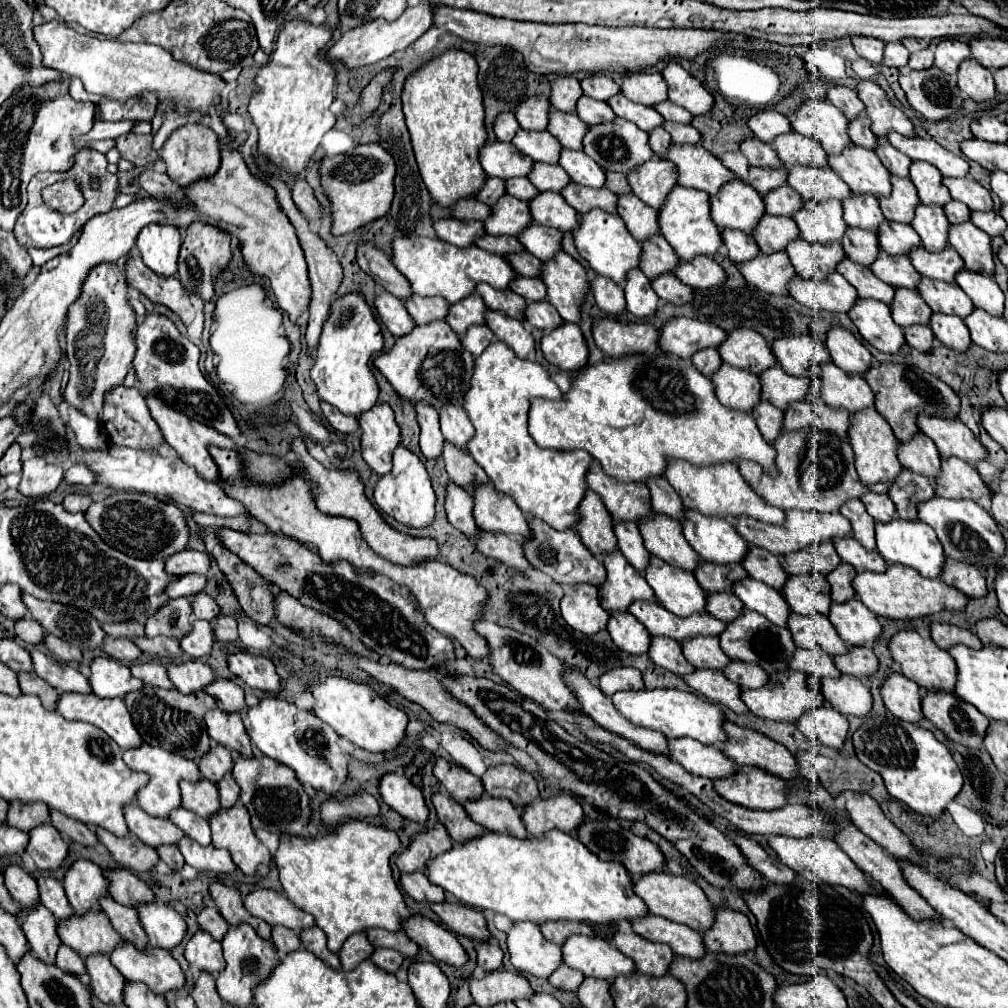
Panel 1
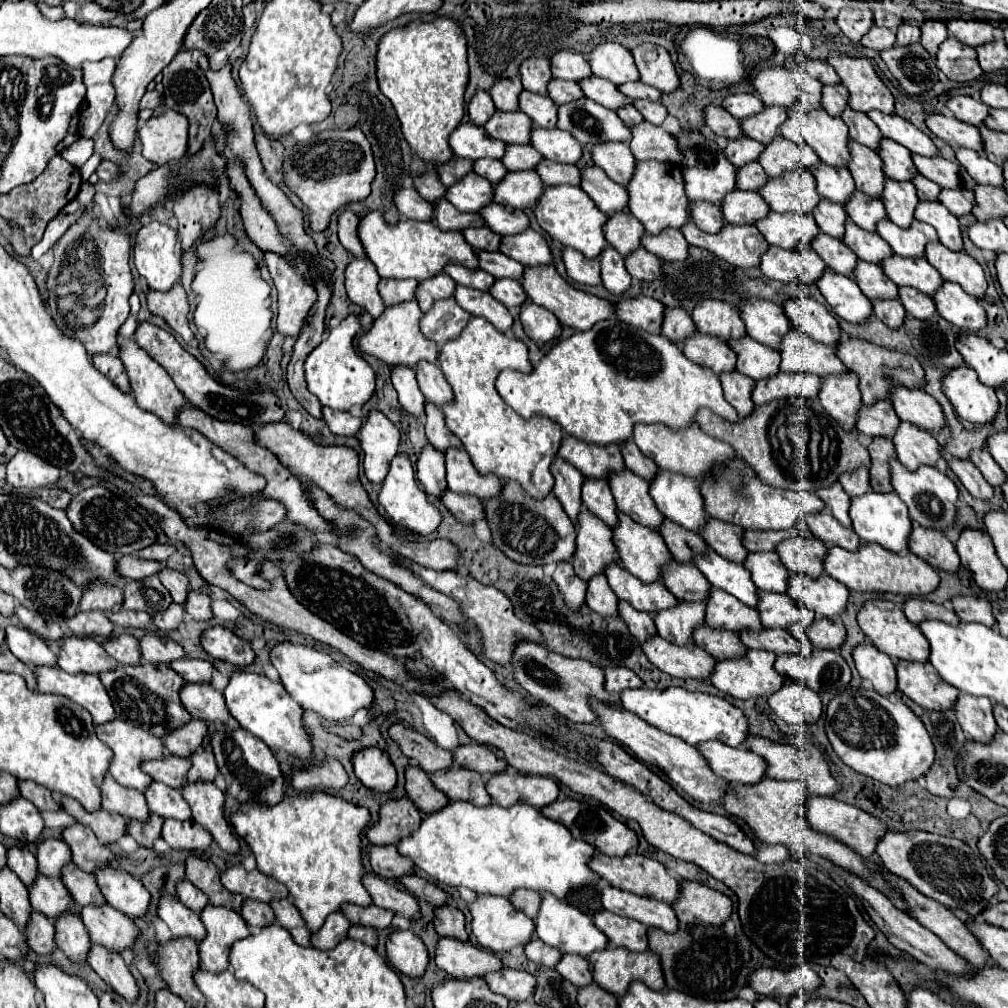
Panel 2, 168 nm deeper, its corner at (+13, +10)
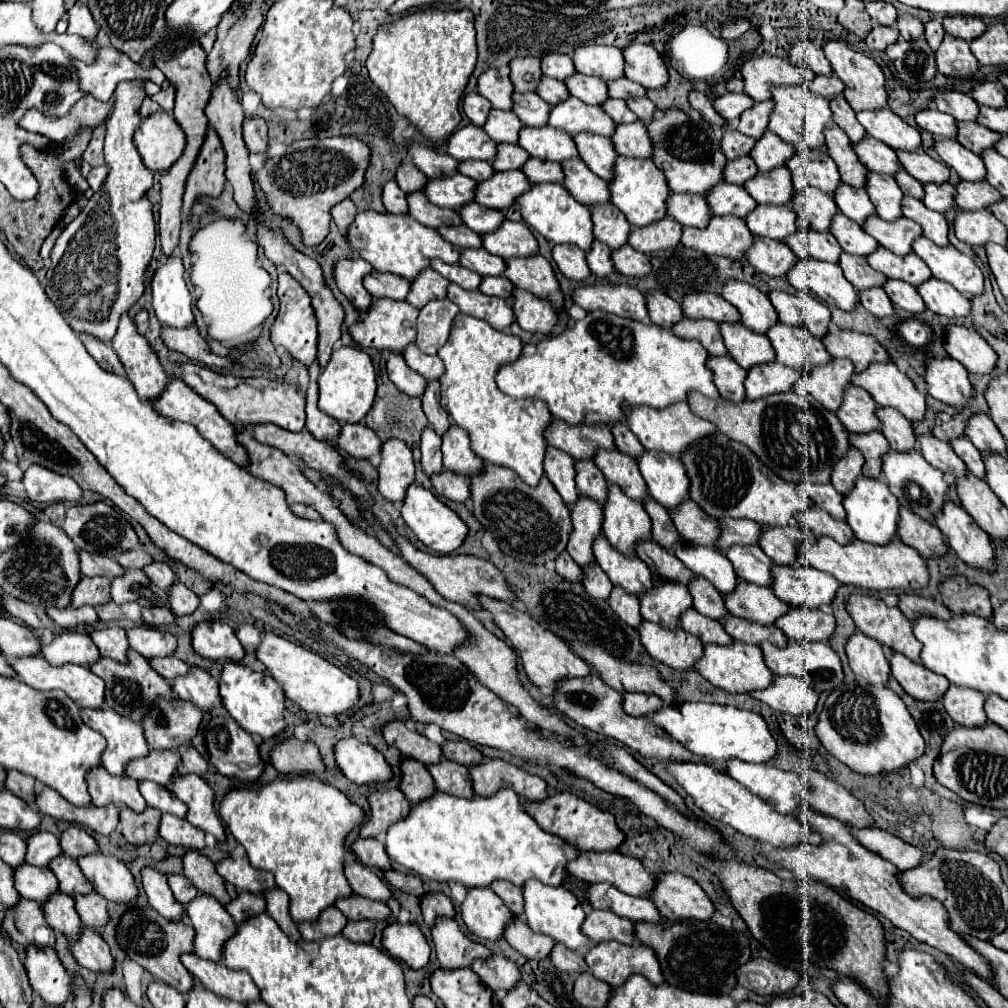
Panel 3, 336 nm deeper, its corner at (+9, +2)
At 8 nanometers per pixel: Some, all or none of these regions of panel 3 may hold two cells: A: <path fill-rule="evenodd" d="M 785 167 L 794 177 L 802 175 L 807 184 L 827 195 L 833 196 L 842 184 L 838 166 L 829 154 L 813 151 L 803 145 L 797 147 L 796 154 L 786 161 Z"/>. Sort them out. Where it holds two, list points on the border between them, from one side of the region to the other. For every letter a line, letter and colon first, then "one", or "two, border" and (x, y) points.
A: one

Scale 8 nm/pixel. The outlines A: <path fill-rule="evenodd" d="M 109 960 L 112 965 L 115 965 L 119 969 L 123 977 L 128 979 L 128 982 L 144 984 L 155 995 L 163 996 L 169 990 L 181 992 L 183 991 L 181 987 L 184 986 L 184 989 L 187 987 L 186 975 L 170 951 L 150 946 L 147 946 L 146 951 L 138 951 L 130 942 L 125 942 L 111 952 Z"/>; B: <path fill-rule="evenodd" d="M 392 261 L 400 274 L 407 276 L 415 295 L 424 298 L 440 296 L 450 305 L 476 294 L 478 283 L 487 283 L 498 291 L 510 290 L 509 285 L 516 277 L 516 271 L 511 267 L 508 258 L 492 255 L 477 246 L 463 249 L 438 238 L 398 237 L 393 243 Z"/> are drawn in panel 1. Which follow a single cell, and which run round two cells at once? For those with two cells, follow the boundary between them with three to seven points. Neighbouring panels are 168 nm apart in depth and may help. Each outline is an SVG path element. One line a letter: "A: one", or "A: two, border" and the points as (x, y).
A: one
B: one

